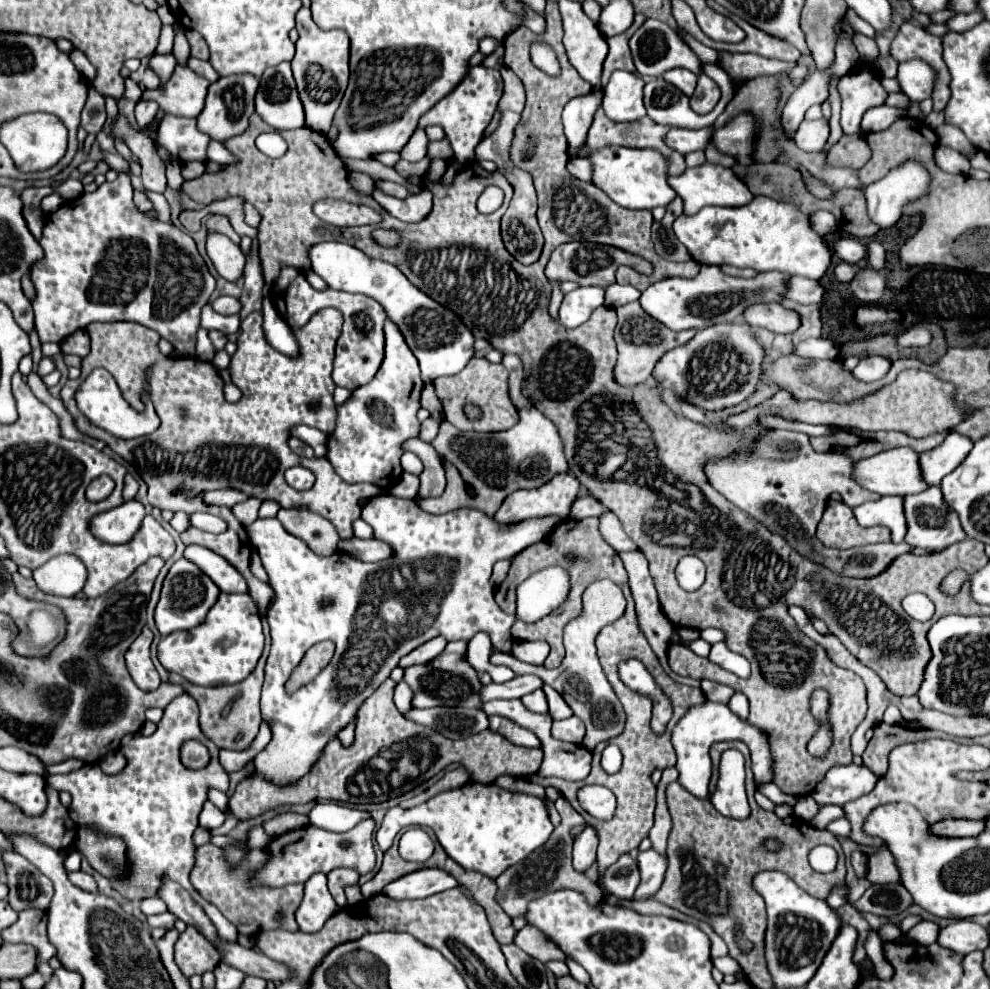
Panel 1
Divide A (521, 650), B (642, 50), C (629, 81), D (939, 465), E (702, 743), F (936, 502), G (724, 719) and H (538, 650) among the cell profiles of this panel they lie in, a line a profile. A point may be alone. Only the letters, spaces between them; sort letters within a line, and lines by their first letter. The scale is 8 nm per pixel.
A H
B
C
D
E G
F

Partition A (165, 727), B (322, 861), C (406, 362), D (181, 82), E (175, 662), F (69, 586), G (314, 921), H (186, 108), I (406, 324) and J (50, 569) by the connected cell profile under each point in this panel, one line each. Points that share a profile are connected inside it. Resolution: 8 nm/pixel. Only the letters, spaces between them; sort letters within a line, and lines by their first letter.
A
B
C
D H
E
F J
G
I

